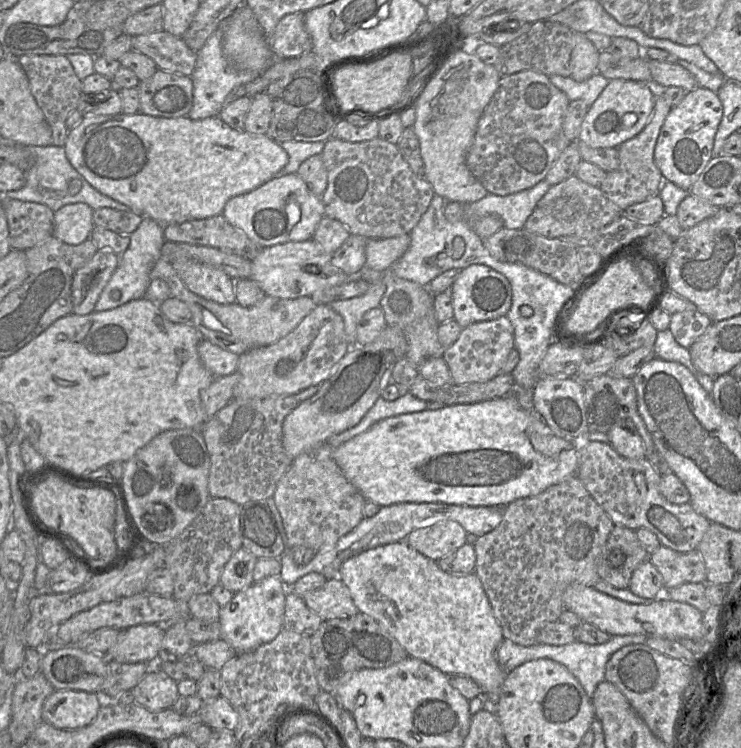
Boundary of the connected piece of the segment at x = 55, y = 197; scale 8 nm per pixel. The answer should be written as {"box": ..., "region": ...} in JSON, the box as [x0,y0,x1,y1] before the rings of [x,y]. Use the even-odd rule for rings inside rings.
{"box":[1,146,133,212],"region":[[[30,146],[29,149],[34,153],[34,155],[36,155],[37,160],[32,168],[24,171],[26,184],[19,190],[1,194],[5,199],[16,199],[23,202],[44,204],[53,212],[56,212],[61,207],[72,203],[86,203],[93,210],[107,207],[133,212],[129,206],[100,193],[92,187],[89,182],[71,165],[66,156],[64,146]],[[72,180],[80,180],[82,185],[81,190],[76,194],[71,194],[68,190]]]}

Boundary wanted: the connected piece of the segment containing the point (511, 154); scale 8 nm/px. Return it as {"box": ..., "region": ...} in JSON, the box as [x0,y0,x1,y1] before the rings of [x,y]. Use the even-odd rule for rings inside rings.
{"box":[466,70,576,196],"region":[[[523,70],[501,77],[496,92],[478,121],[473,144],[466,156],[470,172],[489,193],[500,196],[529,189],[545,180],[560,154],[576,143],[566,137],[562,127],[570,102],[566,94],[543,73]]]}

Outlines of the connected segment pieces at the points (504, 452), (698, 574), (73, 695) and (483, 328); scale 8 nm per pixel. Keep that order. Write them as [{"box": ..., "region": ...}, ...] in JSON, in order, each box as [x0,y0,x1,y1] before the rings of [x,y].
[{"box":[333,396,578,507],"region":[[[505,396],[498,399],[470,404],[448,405],[438,409],[400,414],[374,423],[365,432],[353,437],[334,449],[333,457],[347,480],[356,487],[365,499],[372,500],[380,507],[397,503],[441,502],[465,506],[506,507],[514,500],[538,495],[548,487],[567,477],[577,475],[578,448],[575,441],[555,434],[541,419],[524,410],[515,398]]]},{"box":[649,545,706,590],"region":[[[661,545],[649,560],[664,579],[665,590],[671,590],[684,583],[706,582],[706,569],[700,552],[678,552]]]},{"box":[42,690,100,730],"region":[[[55,690],[42,706],[42,721],[61,730],[89,725],[96,717],[100,702],[96,693]]]},{"box":[443,316,514,384],"region":[[[507,316],[470,324],[443,353],[453,384],[481,383],[500,373],[509,353],[514,349],[514,328]]]}]

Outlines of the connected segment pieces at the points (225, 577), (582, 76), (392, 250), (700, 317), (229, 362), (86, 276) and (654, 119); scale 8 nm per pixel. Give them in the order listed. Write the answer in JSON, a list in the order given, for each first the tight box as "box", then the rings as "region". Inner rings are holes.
[{"box":[219,547,258,593],"region":[[[241,547],[233,553],[220,575],[219,584],[233,593],[254,583],[253,570],[258,558]]]},{"box":[571,32,600,82],"region":[[[574,32],[571,53],[571,78],[582,82],[598,73],[600,51],[586,37],[586,34]]]},{"box":[364,233,410,271],"region":[[[410,233],[391,238],[367,239],[364,267],[375,271],[388,271],[407,251],[410,243]]]},{"box":[669,311,712,349],"region":[[[682,311],[671,315],[669,329],[676,342],[689,349],[712,324],[712,320],[697,311]]]},{"box":[198,338,239,378],"region":[[[204,338],[198,344],[198,354],[204,367],[215,378],[227,376],[237,369],[239,355],[224,350]]]},{"box":[71,250,118,315],"region":[[[99,250],[73,276],[71,297],[72,314],[87,315],[94,306],[117,268],[118,256],[110,250]]]},{"box":[599,89,673,211],"region":[[[655,89],[653,114],[644,129],[635,137],[615,147],[619,152],[619,167],[607,172],[604,181],[599,186],[605,196],[623,211],[633,204],[658,196],[664,182],[664,177],[654,162],[654,149],[660,130],[673,107],[664,98],[663,89]]]}]

